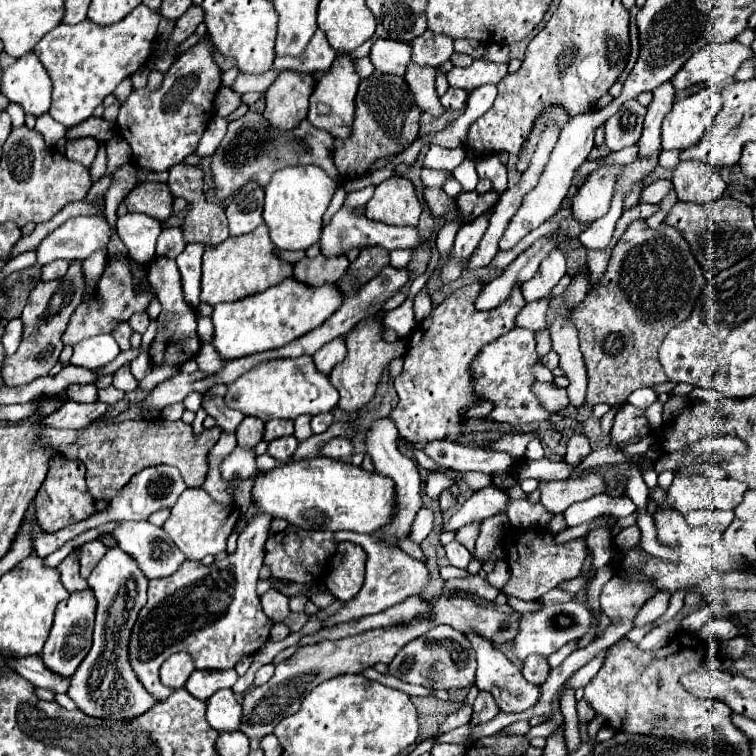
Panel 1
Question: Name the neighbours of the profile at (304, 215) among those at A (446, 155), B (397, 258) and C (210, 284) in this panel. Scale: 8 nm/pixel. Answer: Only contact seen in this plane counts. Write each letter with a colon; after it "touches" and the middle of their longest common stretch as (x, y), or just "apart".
A: apart
B: apart
C: touches (269, 235)

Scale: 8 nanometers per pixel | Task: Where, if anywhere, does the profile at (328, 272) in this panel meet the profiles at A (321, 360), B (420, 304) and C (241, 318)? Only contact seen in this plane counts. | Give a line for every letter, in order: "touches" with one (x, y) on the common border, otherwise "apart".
A: apart
B: apart
C: touches (312, 285)

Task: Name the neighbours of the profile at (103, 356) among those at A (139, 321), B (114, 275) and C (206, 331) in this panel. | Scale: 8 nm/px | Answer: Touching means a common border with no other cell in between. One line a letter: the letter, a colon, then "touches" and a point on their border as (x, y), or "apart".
A: apart
B: touches (91, 336)
C: apart

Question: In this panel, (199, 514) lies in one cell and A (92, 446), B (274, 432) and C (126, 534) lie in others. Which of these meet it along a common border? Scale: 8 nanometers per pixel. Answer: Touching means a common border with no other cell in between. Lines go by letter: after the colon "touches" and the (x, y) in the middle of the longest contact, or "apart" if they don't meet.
A: touches (194, 486)
B: apart
C: touches (173, 543)

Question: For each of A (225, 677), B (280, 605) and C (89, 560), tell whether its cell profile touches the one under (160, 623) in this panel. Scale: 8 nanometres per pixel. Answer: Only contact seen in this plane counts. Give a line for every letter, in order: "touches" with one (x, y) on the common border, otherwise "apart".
A: touches (214, 669)
B: touches (264, 612)
C: apart

